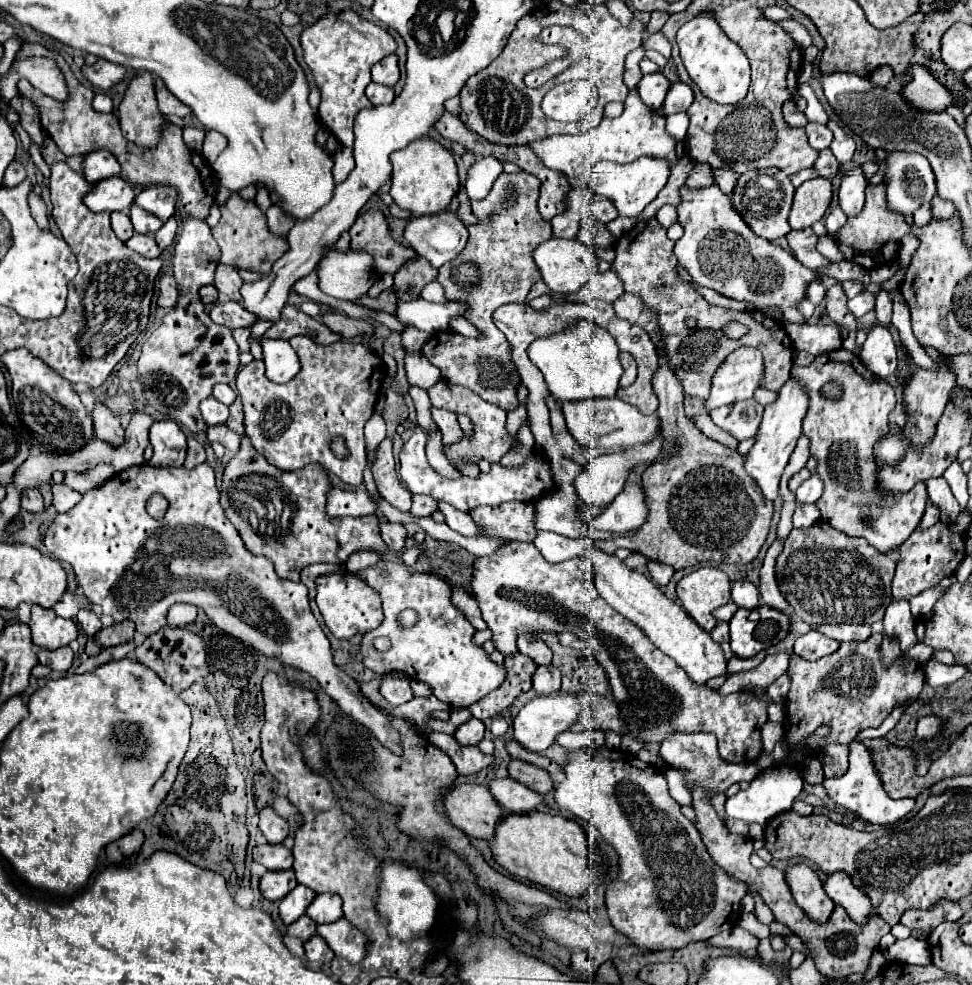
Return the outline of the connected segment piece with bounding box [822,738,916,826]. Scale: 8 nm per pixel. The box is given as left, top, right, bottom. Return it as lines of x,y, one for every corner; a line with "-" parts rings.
854,738
850,744
848,744
850,752
848,752
848,758
850,758
850,768
848,772
842,776
842,778
824,778
822,785
826,789
826,794
844,810
848,810
850,814
870,822
870,824
878,824
878,826
890,826
894,824
896,820
900,820
902,816
906,816
916,800
914,798
900,798
900,800
894,800
894,798
888,798
888,794
884,794
884,786
882,786
882,778
880,778
880,772
876,770
874,766
874,754
870,752
870,748
864,746
862,740

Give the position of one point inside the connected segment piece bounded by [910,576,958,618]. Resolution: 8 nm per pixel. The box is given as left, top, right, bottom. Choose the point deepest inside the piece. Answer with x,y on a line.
922,604

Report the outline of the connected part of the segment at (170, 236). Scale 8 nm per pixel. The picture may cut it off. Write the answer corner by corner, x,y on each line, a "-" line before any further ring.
170,218
170,220
164,222
164,226
156,232
156,242
158,242
158,246
160,246
162,250
166,250
166,248
172,244
172,240
174,240
174,236
176,236
176,228
178,228
178,220
176,220
176,218

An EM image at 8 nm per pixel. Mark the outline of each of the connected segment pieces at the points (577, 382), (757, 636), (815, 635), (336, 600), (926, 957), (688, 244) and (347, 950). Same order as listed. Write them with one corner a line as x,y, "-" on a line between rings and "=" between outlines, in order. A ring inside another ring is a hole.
578,322
570,330
552,334
548,338
538,338
528,348
528,356
544,374
550,394
560,402
614,398
620,388
620,378
624,374
618,354
620,350
614,338
592,322
=
768,606
758,608
758,612
758,622
746,620
750,610
744,608
740,608
730,620
730,648
740,658
750,658
752,654
768,650
790,630
790,620
786,614
=
812,630
812,632
796,638
794,654
798,654
804,660
820,660
822,656
834,654
838,646
840,646
840,642
=
340,570
334,574
326,574
316,578
316,604
320,608
320,614
328,626
328,630
340,638
348,640
354,634
366,634
368,630
380,626
382,622
382,602
380,596
354,572
=
906,938
906,940
896,940
890,948
890,959
894,962
904,962
904,964
930,964
930,950
928,942
920,938
=
716,184
700,190
682,186
678,222
684,228
684,236
676,242
674,254
694,282
712,288
726,298
750,302
758,310
782,306
786,324
806,322
794,304
804,298
806,284
816,280
814,272
802,266
782,246
752,234
752,228
744,218
732,210
732,200
=
340,918
338,922
332,924
318,926
318,934
328,942
328,946
334,950
336,956
348,962
360,962
364,958
366,938
346,918

